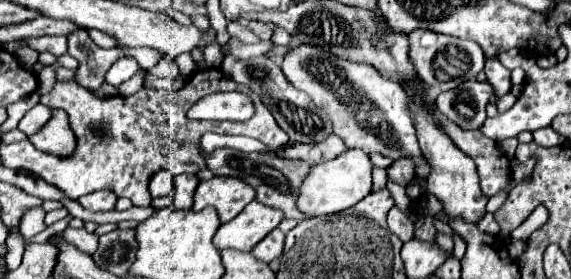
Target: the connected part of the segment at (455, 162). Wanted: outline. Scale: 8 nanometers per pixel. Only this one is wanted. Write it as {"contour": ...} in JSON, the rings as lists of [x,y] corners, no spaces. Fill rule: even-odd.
{"contour":[[[406,88],[406,92],[410,94],[410,110],[414,114],[414,124],[416,124],[416,132],[418,132],[418,142],[422,148],[422,154],[426,156],[426,160],[432,166],[432,172],[426,180],[428,184],[428,192],[432,192],[440,202],[442,202],[442,212],[450,218],[462,218],[466,222],[478,222],[486,212],[486,202],[488,198],[482,194],[480,190],[480,182],[478,182],[478,174],[476,174],[476,164],[462,152],[458,150],[452,140],[448,140],[448,136],[444,136],[444,132],[438,128],[438,124],[434,122],[432,116],[426,114],[426,110],[422,108],[420,102],[414,102],[414,96],[410,88]]]}

